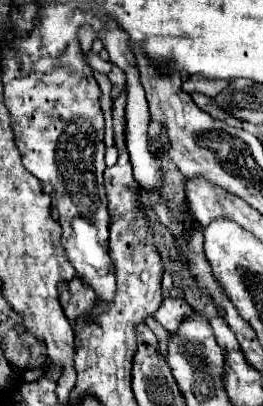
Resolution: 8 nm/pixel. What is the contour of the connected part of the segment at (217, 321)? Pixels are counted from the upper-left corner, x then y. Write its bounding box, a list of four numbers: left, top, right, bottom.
[209,316,242,353]

